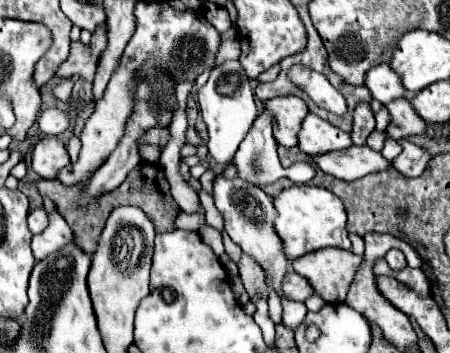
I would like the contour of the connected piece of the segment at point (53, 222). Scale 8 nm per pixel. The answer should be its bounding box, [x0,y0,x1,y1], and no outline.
[32,199,74,261]

